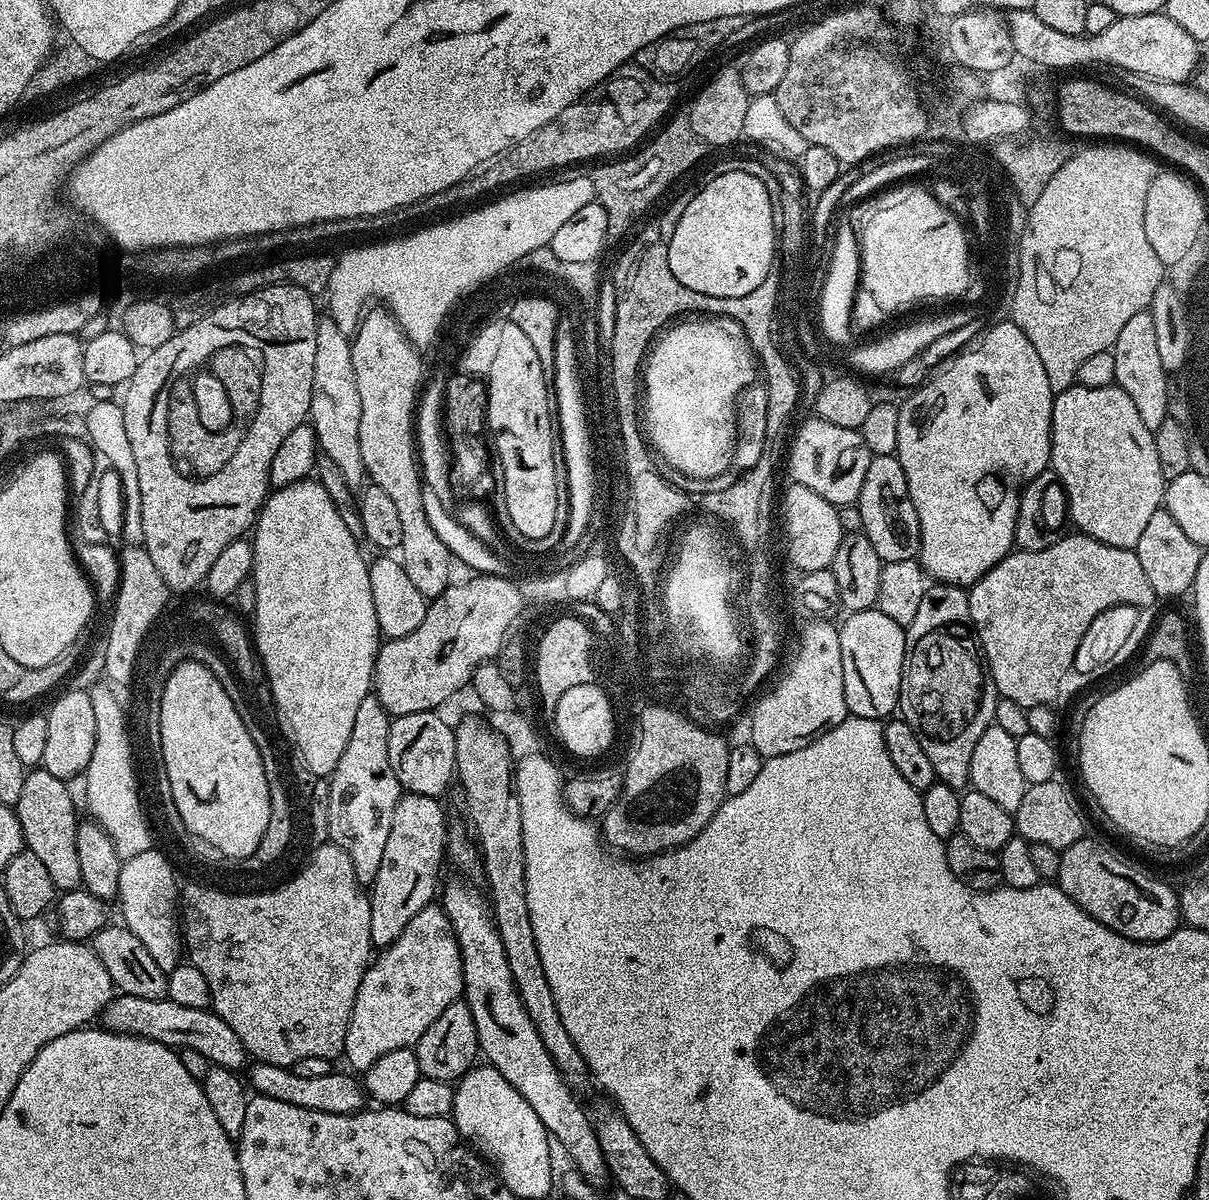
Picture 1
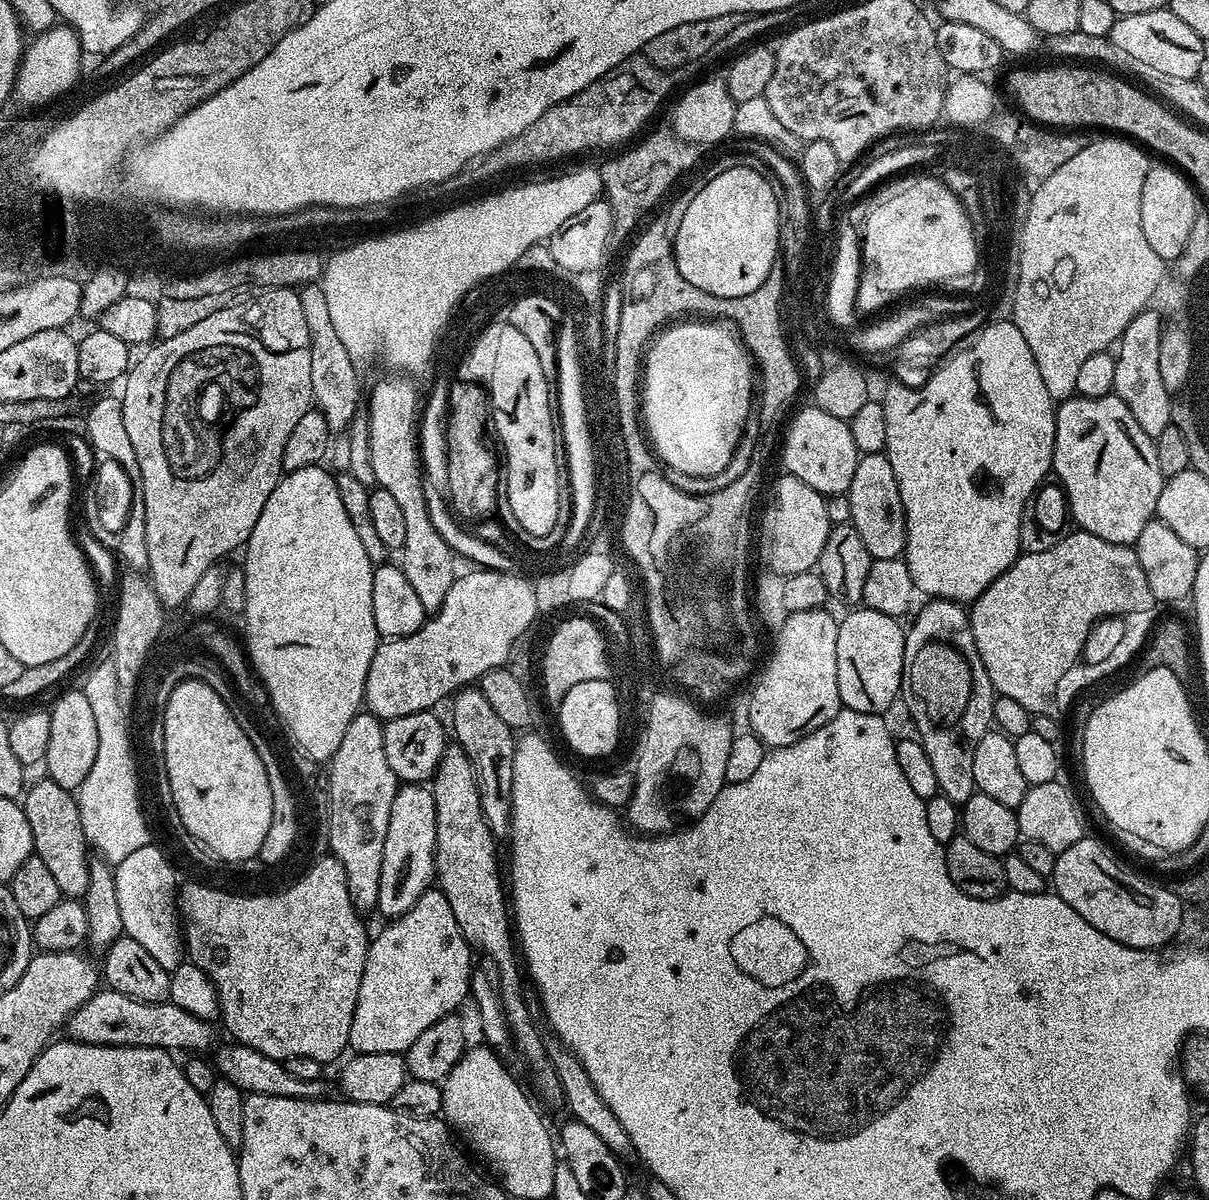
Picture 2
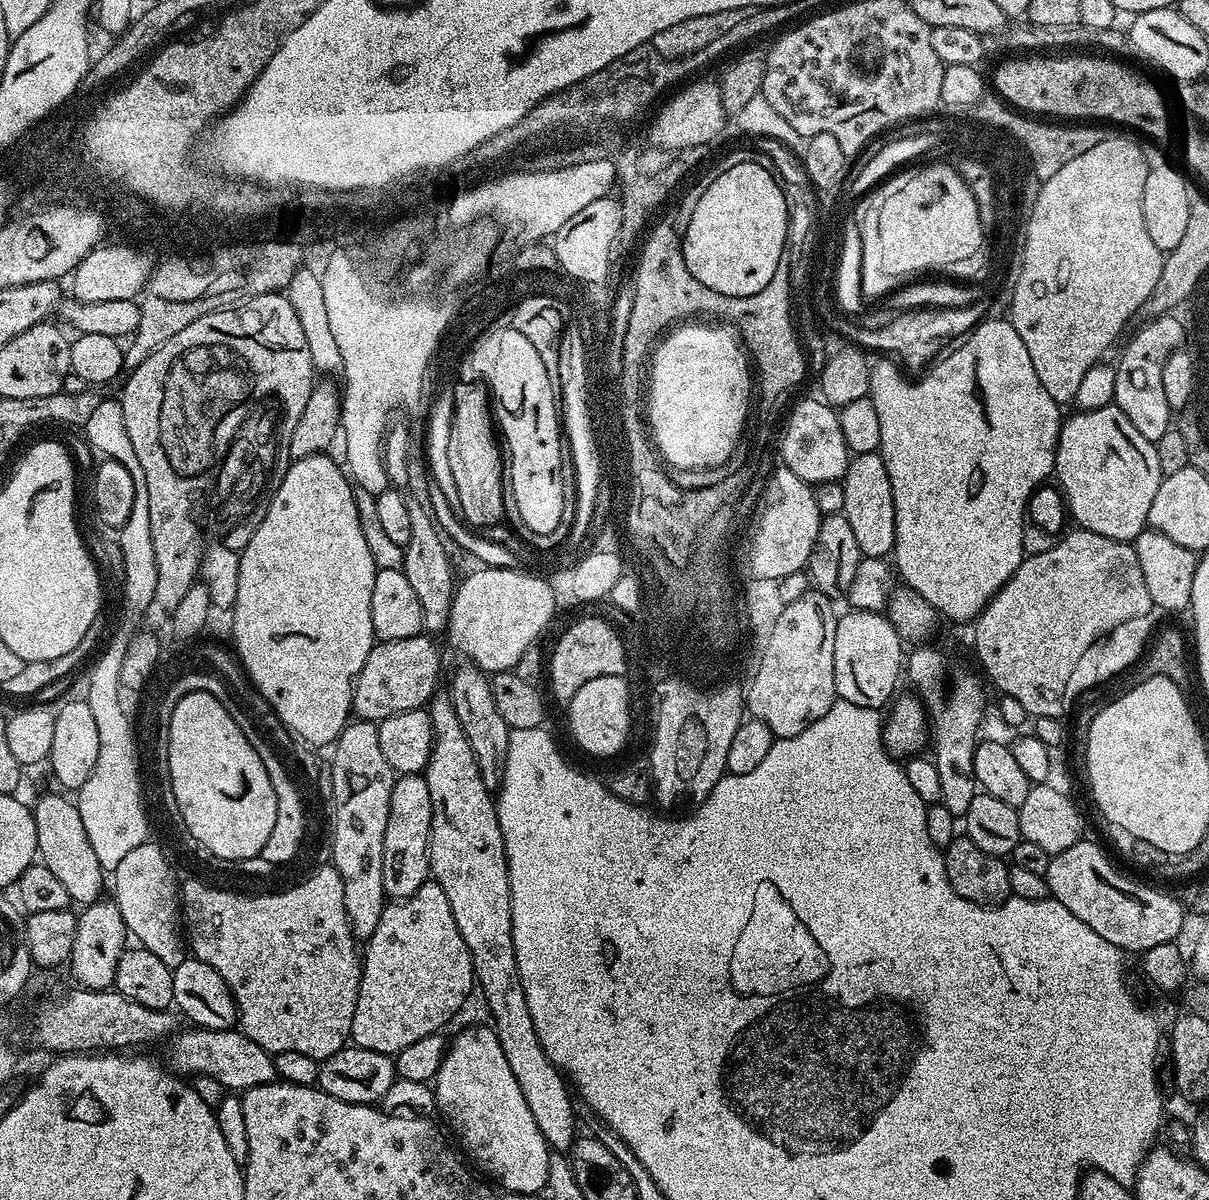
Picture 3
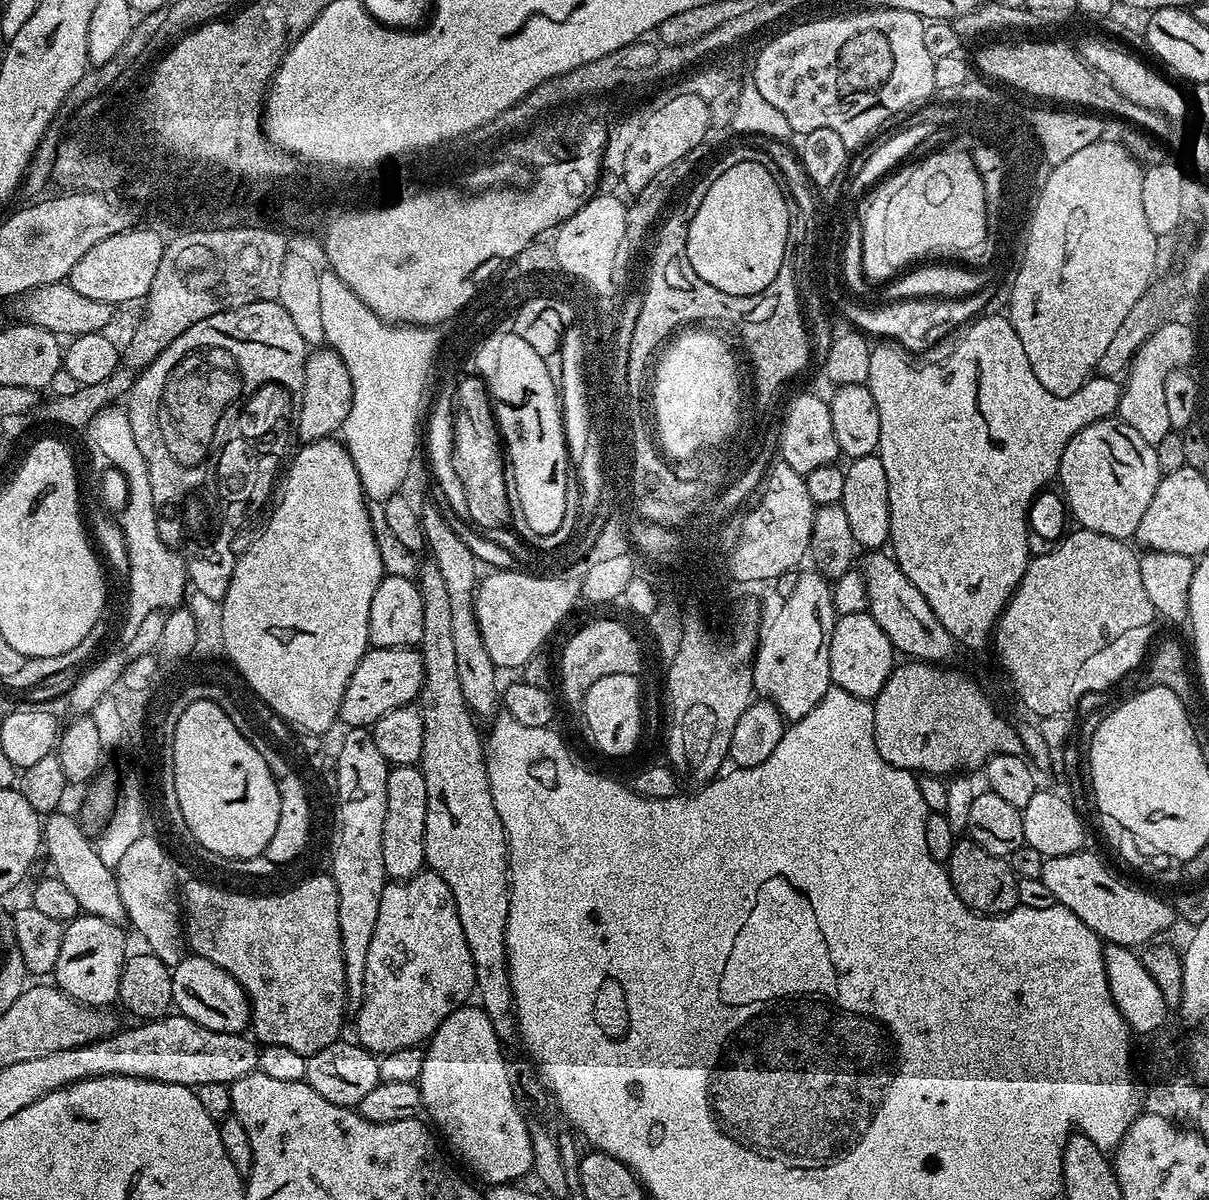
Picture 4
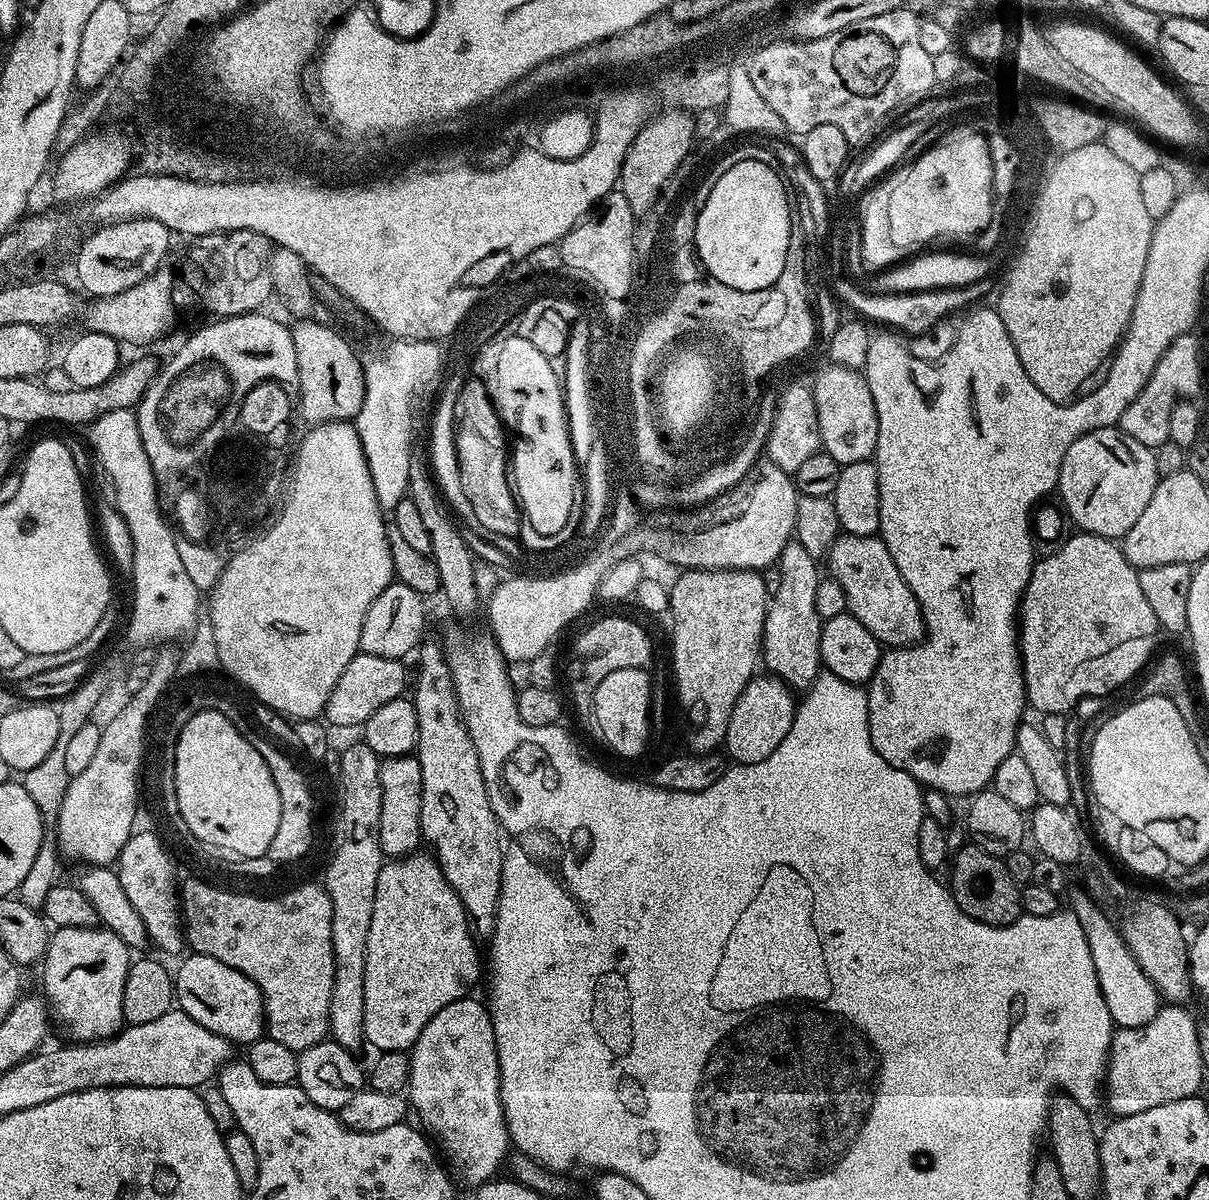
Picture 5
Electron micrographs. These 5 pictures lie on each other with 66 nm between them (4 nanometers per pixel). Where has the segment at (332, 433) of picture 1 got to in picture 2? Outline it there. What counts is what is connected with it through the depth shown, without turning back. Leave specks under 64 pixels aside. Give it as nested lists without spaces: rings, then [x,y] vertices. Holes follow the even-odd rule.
[[[310,283],[305,285],[300,291],[300,301],[302,302],[303,314],[306,317],[306,326],[310,332],[311,340],[311,358],[310,358],[310,382],[312,383],[312,399],[315,407],[323,412],[329,429],[333,433],[340,432],[349,427],[352,421],[357,419],[359,410],[362,408],[362,396],[360,400],[360,376],[358,366],[347,353],[346,346],[338,334],[335,333],[334,326],[331,325],[330,310],[327,309],[326,294],[322,293],[319,283]]]

